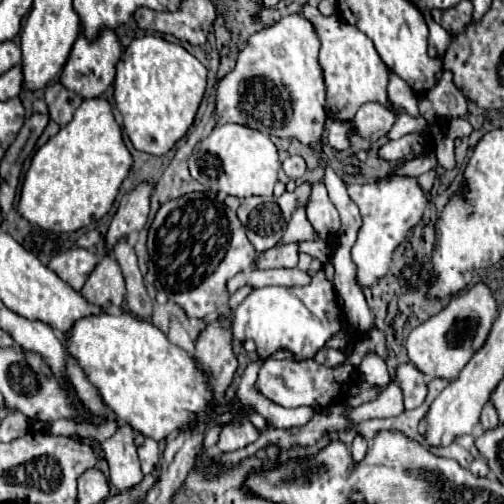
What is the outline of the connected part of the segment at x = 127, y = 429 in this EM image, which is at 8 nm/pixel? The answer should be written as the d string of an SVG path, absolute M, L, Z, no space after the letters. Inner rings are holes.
M121 424L121 428L103 442L105 458L109 462L109 482L119 490L127 490L137 486L143 480L141 462L137 456L137 446L133 442L133 430L129 424Z

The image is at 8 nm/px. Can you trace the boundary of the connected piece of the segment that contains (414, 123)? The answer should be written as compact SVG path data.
M399 114L395 126L391 128L387 136L391 140L399 140L401 136L407 136L407 134L421 134L425 126L427 126L427 120L423 118L411 118L409 114Z

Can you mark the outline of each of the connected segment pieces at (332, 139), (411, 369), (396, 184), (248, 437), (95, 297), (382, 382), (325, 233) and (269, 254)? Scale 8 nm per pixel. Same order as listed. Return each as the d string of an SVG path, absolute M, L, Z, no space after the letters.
M327 118L325 122L325 130L327 130L327 142L331 148L335 150L349 150L351 148L351 134L355 134L355 126L353 122L343 122L337 118Z
M411 362L401 364L397 368L397 382L403 388L407 410L423 404L423 400L427 396L427 380L425 380L425 374L419 368L415 368L415 364L411 364Z
M399 162L391 168L391 174L375 184L351 184L347 188L351 200L359 206L363 216L363 226L359 230L357 242L351 250L351 258L357 264L357 282L361 286L373 286L379 278L387 274L393 250L405 240L409 230L421 220L429 200L415 176L397 174L405 162Z
M243 420L243 424L235 426L231 424L231 428L223 428L217 448L221 452L229 452L229 450L239 450L251 442L255 442L259 438L259 430L255 430L251 424L247 424L247 420Z
M113 256L101 258L97 268L85 282L81 294L91 304L97 304L111 314L119 314L125 298L125 278L119 262Z
M367 356L367 360L363 360L363 364L359 368L359 376L377 390L385 390L389 386L389 382L393 380L387 370L387 364L383 360L379 360L379 356Z
M317 182L311 190L307 202L307 216L311 226L315 226L315 234L319 238L333 238L340 229L339 213L327 196L327 188L323 182Z
M299 242L281 244L257 254L255 268L271 270L271 268L295 268L299 262Z

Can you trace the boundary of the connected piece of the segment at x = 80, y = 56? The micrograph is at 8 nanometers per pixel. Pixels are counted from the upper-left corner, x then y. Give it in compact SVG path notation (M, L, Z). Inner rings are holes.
M103 28L99 32L97 38L89 40L83 34L75 40L71 54L69 54L69 62L63 68L63 74L59 78L59 82L65 88L71 88L73 92L81 94L83 98L99 98L101 94L105 94L105 90L113 84L115 78L115 64L119 62L123 52L123 46L115 34L115 30L111 28Z

